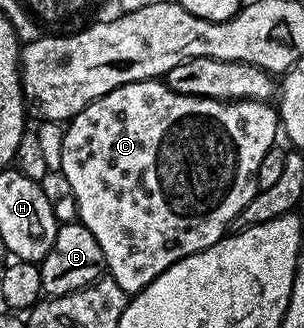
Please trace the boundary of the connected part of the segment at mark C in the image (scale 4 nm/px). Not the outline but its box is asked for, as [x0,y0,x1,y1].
[59,79,279,294]

